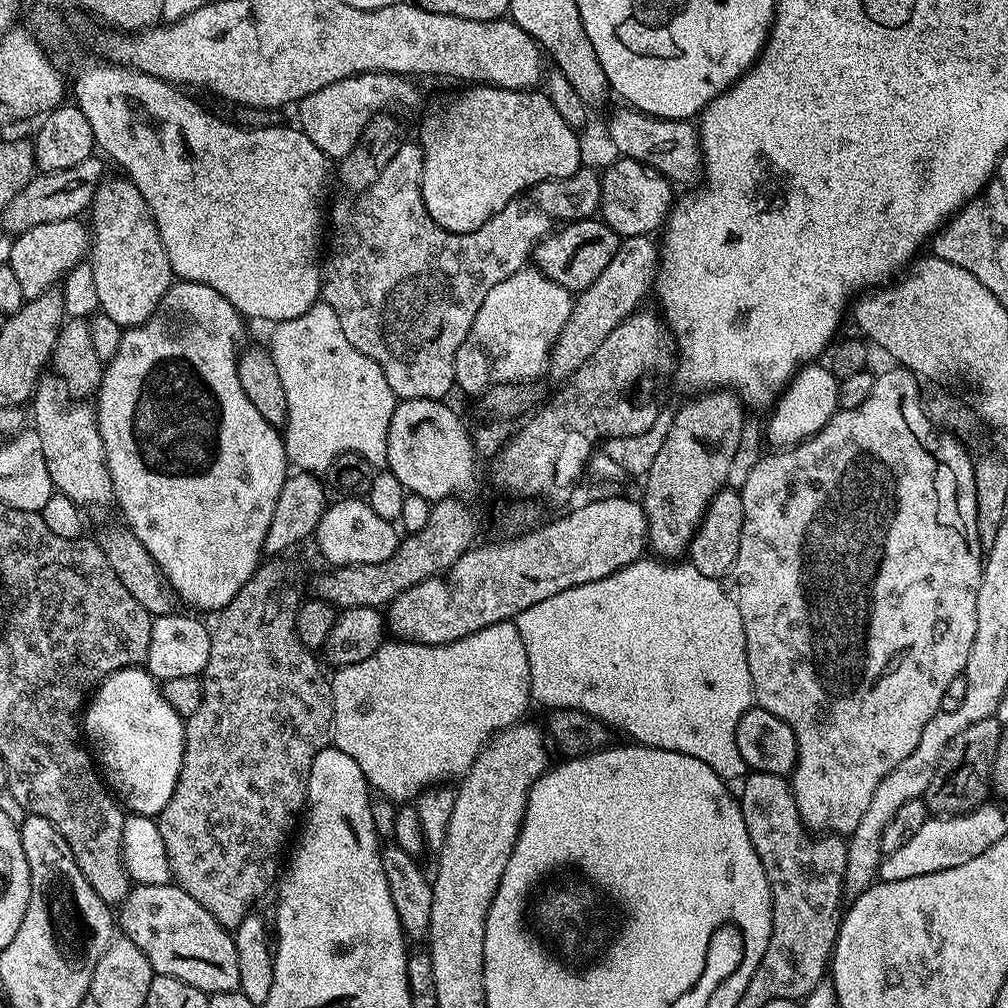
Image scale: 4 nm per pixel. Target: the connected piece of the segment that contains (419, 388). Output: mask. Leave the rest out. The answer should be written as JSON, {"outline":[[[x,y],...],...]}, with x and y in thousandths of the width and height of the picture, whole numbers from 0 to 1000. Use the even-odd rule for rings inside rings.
{"outline":[[[403,141],[395,149],[395,153],[391,153],[391,157],[387,157],[383,169],[379,169],[379,173],[375,177],[375,181],[371,181],[371,185],[356,191],[350,197],[353,199],[349,203],[337,202],[330,208],[329,239],[326,242],[324,239],[323,253],[319,258],[319,298],[331,308],[331,312],[335,312],[335,319],[339,319],[339,327],[343,327],[343,335],[347,335],[347,339],[351,339],[351,343],[355,347],[359,347],[359,351],[371,355],[371,359],[375,359],[375,363],[379,363],[379,371],[383,371],[383,379],[387,379],[387,387],[391,387],[391,391],[397,397],[439,398],[440,392],[446,387],[449,388],[452,379],[450,359],[454,351],[454,343],[458,343],[462,331],[466,331],[466,323],[470,319],[470,312],[474,312],[474,304],[478,304],[478,296],[482,296],[482,292],[486,292],[486,288],[490,288],[490,284],[494,284],[494,280],[506,276],[506,272],[515,270],[525,261],[526,255],[531,251],[532,243],[546,229],[546,215],[538,208],[534,208],[527,200],[521,200],[521,202],[509,200],[502,203],[494,212],[490,212],[490,216],[486,216],[481,222],[474,224],[474,228],[469,230],[442,228],[438,224],[435,224],[435,220],[431,220],[431,216],[427,216],[421,203],[417,188],[420,164],[420,146],[416,142]]]}

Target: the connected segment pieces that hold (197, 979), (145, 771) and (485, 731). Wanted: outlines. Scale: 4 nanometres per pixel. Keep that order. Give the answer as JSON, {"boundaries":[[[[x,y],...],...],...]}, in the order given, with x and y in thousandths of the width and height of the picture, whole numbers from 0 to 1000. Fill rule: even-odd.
{"boundaries":[[[[168,875],[165,877],[135,877],[128,880],[126,889],[119,894],[117,898],[119,904],[119,921],[122,932],[133,935],[133,938],[137,938],[137,942],[141,942],[141,946],[145,946],[145,950],[149,954],[152,965],[157,968],[168,968],[169,970],[177,970],[177,974],[185,974],[188,978],[192,978],[196,982],[200,982],[204,986],[212,984],[233,984],[238,979],[236,974],[236,942],[231,926],[225,921],[221,921],[219,917],[204,903],[204,899],[200,899],[196,895],[192,895],[192,891],[188,891],[188,887],[185,887],[185,883],[181,883],[178,877]]],[[[139,661],[117,665],[86,695],[82,729],[97,751],[106,781],[134,809],[158,811],[169,796],[181,764],[184,717],[163,691],[160,680]]],[[[508,615],[490,617],[490,621],[482,621],[470,629],[466,629],[457,635],[451,635],[445,639],[412,639],[410,635],[390,634],[377,640],[367,653],[360,657],[351,657],[342,663],[333,663],[328,672],[329,681],[329,728],[328,737],[339,748],[347,748],[351,756],[359,763],[366,783],[370,787],[380,790],[390,796],[409,796],[418,788],[424,786],[430,780],[439,779],[442,774],[451,775],[459,772],[466,764],[466,760],[474,752],[474,748],[480,743],[481,738],[500,722],[517,713],[516,710],[523,704],[528,694],[528,682],[526,681],[526,657],[522,657],[522,641],[518,641],[518,629],[514,629],[511,618]]]]}

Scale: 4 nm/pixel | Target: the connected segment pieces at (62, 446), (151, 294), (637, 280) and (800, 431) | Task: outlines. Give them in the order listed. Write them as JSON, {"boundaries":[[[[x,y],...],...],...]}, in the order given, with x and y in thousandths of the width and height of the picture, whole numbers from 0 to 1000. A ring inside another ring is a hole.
{"boundaries":[[[[55,371],[41,372],[30,398],[34,428],[42,435],[42,450],[50,466],[52,483],[65,490],[80,505],[103,504],[113,496],[101,431],[97,427],[95,407],[90,400],[80,399],[67,388]]],[[[108,174],[100,178],[97,188],[91,197],[89,215],[89,261],[93,268],[93,284],[97,287],[98,309],[113,315],[122,326],[132,325],[135,321],[145,319],[155,311],[155,305],[161,300],[167,285],[173,281],[169,256],[165,256],[165,244],[157,232],[157,224],[145,204],[145,196],[122,174]]],[[[620,234],[616,237],[609,256],[605,256],[605,264],[585,280],[580,290],[570,295],[567,311],[562,323],[556,328],[548,350],[544,352],[543,372],[566,374],[568,369],[597,343],[601,331],[609,327],[628,310],[636,305],[639,293],[648,289],[651,280],[651,267],[655,261],[655,246],[647,234]]],[[[807,359],[791,369],[785,381],[774,390],[768,404],[765,406],[766,414],[760,419],[760,437],[767,440],[767,445],[777,446],[785,444],[788,440],[795,440],[802,437],[831,407],[833,400],[833,378],[830,377],[824,364],[816,360]]]]}

